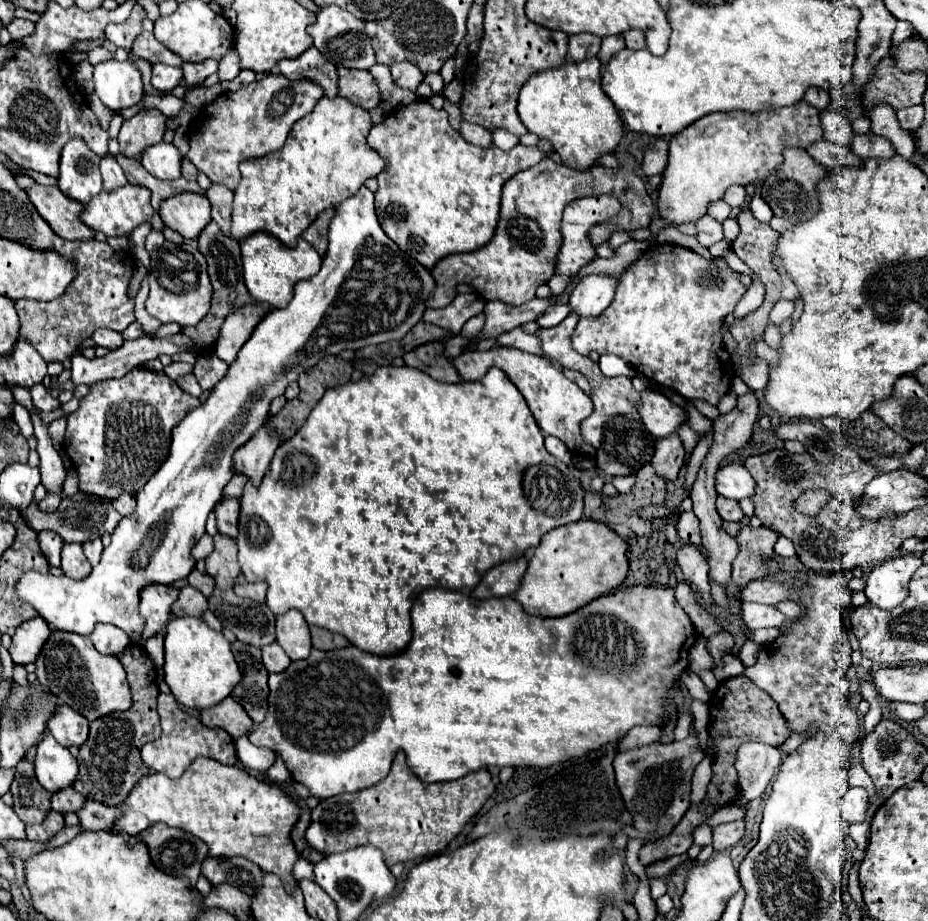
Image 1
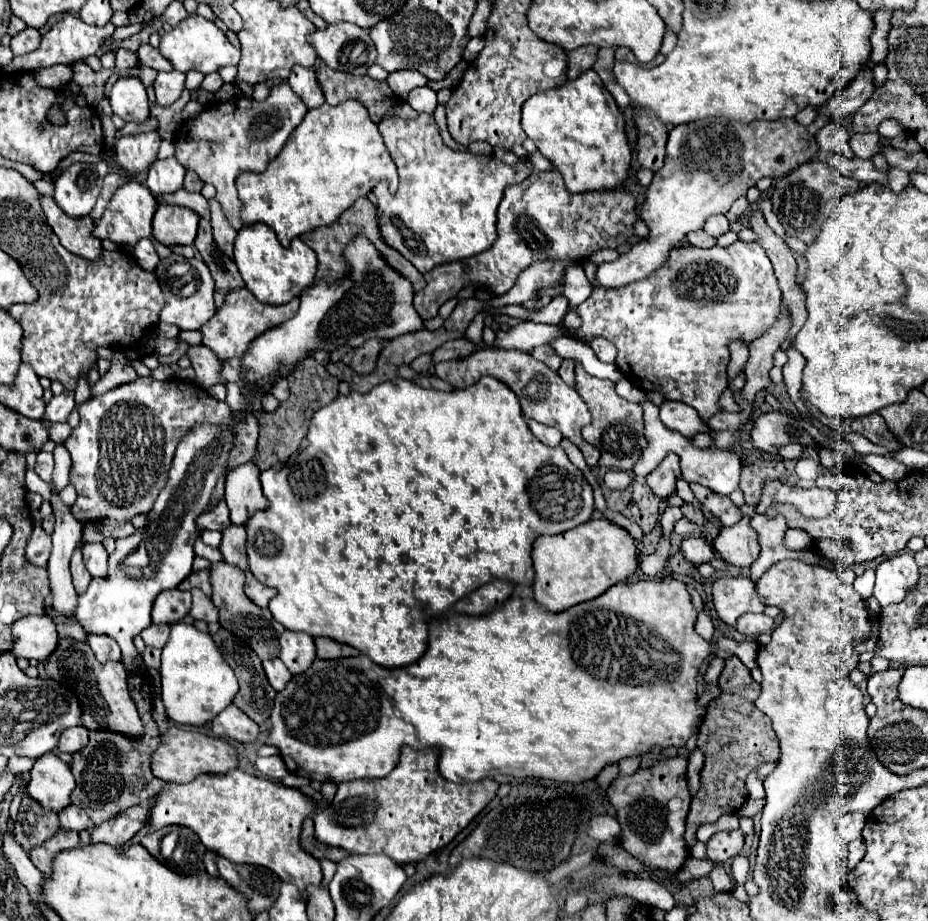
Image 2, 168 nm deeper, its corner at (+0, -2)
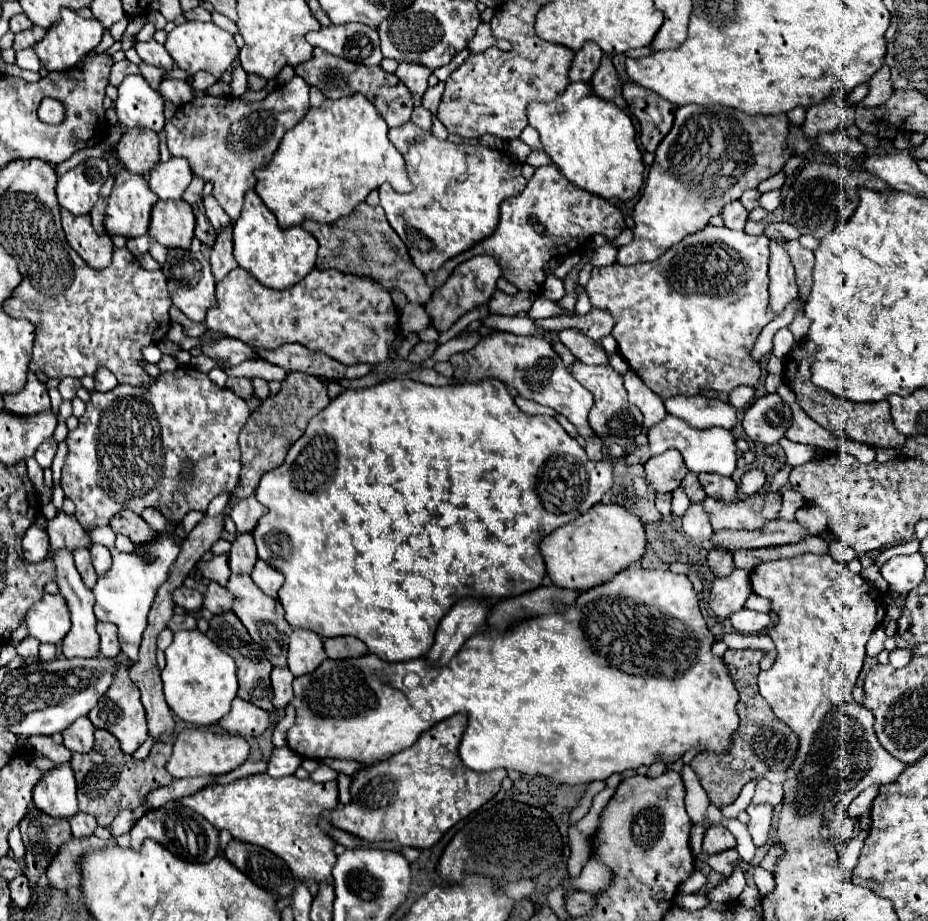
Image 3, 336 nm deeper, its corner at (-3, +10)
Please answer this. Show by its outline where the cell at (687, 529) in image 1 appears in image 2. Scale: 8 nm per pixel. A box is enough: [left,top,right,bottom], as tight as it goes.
[682,502,706,524]

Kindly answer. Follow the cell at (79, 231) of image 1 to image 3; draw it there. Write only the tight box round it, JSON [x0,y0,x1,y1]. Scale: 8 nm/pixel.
[61,208,113,268]

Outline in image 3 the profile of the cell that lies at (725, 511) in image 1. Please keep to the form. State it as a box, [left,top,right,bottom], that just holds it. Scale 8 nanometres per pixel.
[697,473,737,502]

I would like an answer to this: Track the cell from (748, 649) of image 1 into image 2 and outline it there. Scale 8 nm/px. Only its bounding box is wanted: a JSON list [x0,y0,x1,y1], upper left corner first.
[686,658,780,840]

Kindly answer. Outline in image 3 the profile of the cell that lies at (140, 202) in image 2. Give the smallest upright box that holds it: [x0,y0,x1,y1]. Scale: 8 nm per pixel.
[103,170,159,238]

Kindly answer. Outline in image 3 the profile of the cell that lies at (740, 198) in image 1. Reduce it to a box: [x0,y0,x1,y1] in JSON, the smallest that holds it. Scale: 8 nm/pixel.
[741,190,759,210]

